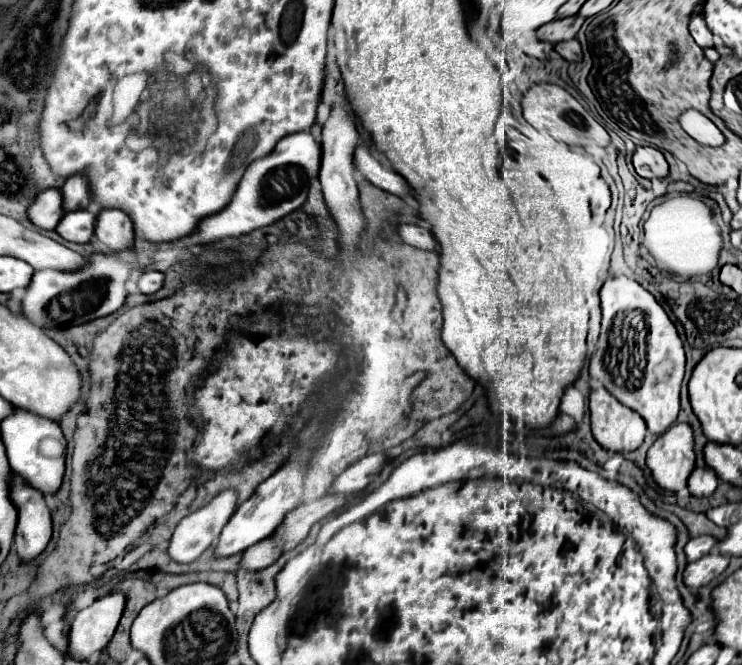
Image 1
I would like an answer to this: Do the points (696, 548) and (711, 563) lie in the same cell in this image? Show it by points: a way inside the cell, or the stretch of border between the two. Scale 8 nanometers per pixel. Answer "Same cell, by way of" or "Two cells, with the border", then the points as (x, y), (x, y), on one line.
Two cells, with the border (687, 563), (699, 560), (700, 558), (702, 558), (702, 556), (705, 556), (706, 554), (713, 552), (714, 550)

